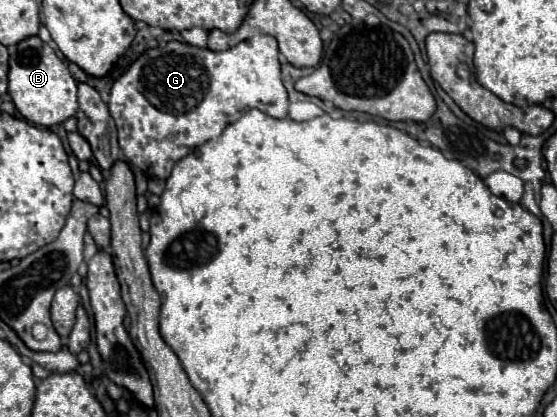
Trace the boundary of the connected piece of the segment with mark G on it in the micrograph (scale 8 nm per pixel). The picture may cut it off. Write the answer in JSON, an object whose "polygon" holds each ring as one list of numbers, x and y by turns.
{"polygon":[[261,33,225,51,209,51,189,43,169,41,161,47,145,51,139,59,135,59,109,91,109,113,117,125,119,147,125,159,133,167,139,167,147,177,157,177,161,181,169,177,179,159,189,155,205,141,221,135,229,123,237,121,247,109,253,107,275,119,287,117,289,109,287,91,281,83,277,39]]}

